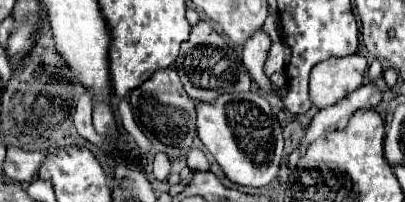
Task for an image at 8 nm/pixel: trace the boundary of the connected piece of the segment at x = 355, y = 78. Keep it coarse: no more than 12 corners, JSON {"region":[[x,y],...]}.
{"region":[[363,54],[329,58],[311,70],[309,96],[333,106],[363,84]]}

